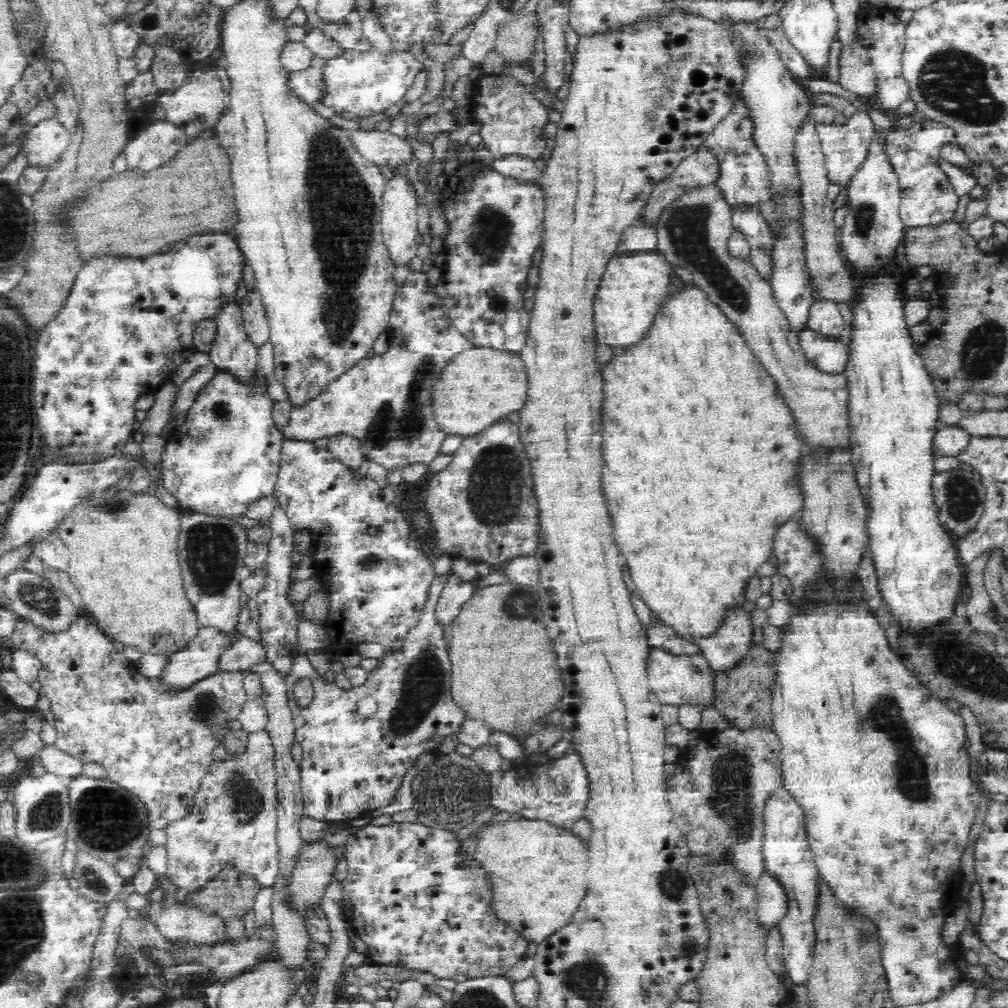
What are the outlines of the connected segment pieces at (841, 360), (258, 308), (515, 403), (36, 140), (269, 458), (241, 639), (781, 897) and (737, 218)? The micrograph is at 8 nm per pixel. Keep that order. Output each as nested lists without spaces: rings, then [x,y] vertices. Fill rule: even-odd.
[[[806,329],[800,333],[799,345],[816,370],[831,375],[843,374],[849,356],[847,345],[840,339],[824,338]]]
[[[255,286],[247,290],[247,294],[241,301],[243,326],[248,336],[257,347],[261,347],[269,339],[269,324],[267,321],[265,306]]]
[[[472,347],[465,350],[444,364],[440,370],[440,376],[432,384],[432,412],[434,420],[438,422],[440,433],[445,436],[470,437],[480,433],[493,423],[507,419],[508,414],[520,411],[527,398],[527,374],[524,363],[518,354],[506,353],[491,348]]]
[[[57,118],[42,120],[28,133],[22,155],[26,167],[48,172],[71,143],[70,134]]]
[[[227,367],[217,368],[212,378],[210,378],[204,386],[200,387],[200,391],[197,392],[196,399],[193,400],[192,406],[190,406],[187,413],[184,414],[186,422],[183,426],[180,429],[170,432],[168,437],[164,437],[166,443],[161,460],[161,472],[163,475],[162,484],[167,492],[177,498],[179,502],[178,506],[182,510],[194,513],[212,514],[216,517],[237,517],[244,514],[244,510],[246,510],[246,506],[248,506],[250,502],[254,502],[262,497],[273,497],[275,486],[279,478],[281,448],[285,439],[283,431],[276,425],[272,415],[272,412],[274,412],[274,401],[268,396],[266,376],[272,376],[274,378],[273,373],[261,375],[259,368],[253,371],[248,378],[243,378],[243,375],[235,374],[234,371],[228,370]]]
[[[238,634],[231,646],[218,656],[216,672],[240,673],[242,670],[249,670],[254,662],[264,656],[265,649],[262,648],[263,645],[258,641]]]
[[[764,870],[755,882],[757,889],[757,912],[759,921],[764,926],[772,926],[779,922],[787,914],[788,891],[784,885],[772,875],[770,871]]]
[[[746,202],[732,204],[732,224],[739,230],[751,246],[749,258],[758,266],[760,274],[768,279],[768,260],[772,252],[773,232],[757,206]],[[746,204],[746,206],[744,206]]]

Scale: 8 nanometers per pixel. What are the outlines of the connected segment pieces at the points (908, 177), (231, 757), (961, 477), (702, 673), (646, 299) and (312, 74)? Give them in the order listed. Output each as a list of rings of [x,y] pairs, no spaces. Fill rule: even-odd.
[[[928,118],[914,122],[907,129],[895,125],[894,132],[886,134],[887,153],[895,166],[902,192],[899,215],[905,228],[936,226],[953,220],[959,197],[937,161],[940,147],[954,142],[956,137],[955,128]]]
[[[265,729],[249,734],[241,750],[228,751],[224,760],[213,761],[202,777],[192,799],[188,816],[165,826],[167,832],[166,873],[164,882],[174,886],[180,895],[196,892],[220,873],[232,870],[246,876],[262,889],[272,887],[278,873],[277,824],[279,817],[278,773],[275,748]]]
[[[956,467],[949,472],[938,473],[931,482],[936,517],[950,532],[955,543],[967,541],[976,532],[984,514],[985,488],[973,473],[966,473]]]
[[[649,646],[646,660],[646,677],[648,686],[662,704],[680,706],[682,702],[701,702],[705,706],[712,703],[712,676],[710,666],[701,653],[674,655],[668,651]]]
[[[617,250],[609,258],[604,268],[600,282],[596,286],[596,292],[592,300],[592,324],[594,338],[600,344],[607,344],[613,348],[628,346],[632,342],[638,342],[644,336],[644,330],[652,322],[652,314],[656,314],[657,303],[669,290],[669,275],[672,273],[667,260],[658,252],[644,252],[640,250]]]
[[[313,67],[286,71],[286,85],[310,105],[319,102],[321,94],[321,70]]]

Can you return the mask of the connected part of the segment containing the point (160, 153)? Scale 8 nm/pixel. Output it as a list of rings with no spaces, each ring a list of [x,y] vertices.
[[[156,120],[148,125],[123,148],[123,153],[130,170],[154,170],[188,142],[184,130],[165,120]]]

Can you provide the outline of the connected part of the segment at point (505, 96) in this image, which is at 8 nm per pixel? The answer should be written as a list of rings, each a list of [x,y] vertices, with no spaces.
[[[504,70],[498,80],[484,76],[473,85],[470,95],[473,117],[481,121],[479,134],[483,138],[481,147],[490,150],[494,159],[516,154],[533,161],[542,156],[546,146],[543,128],[548,124],[546,107],[534,97],[526,86]]]

